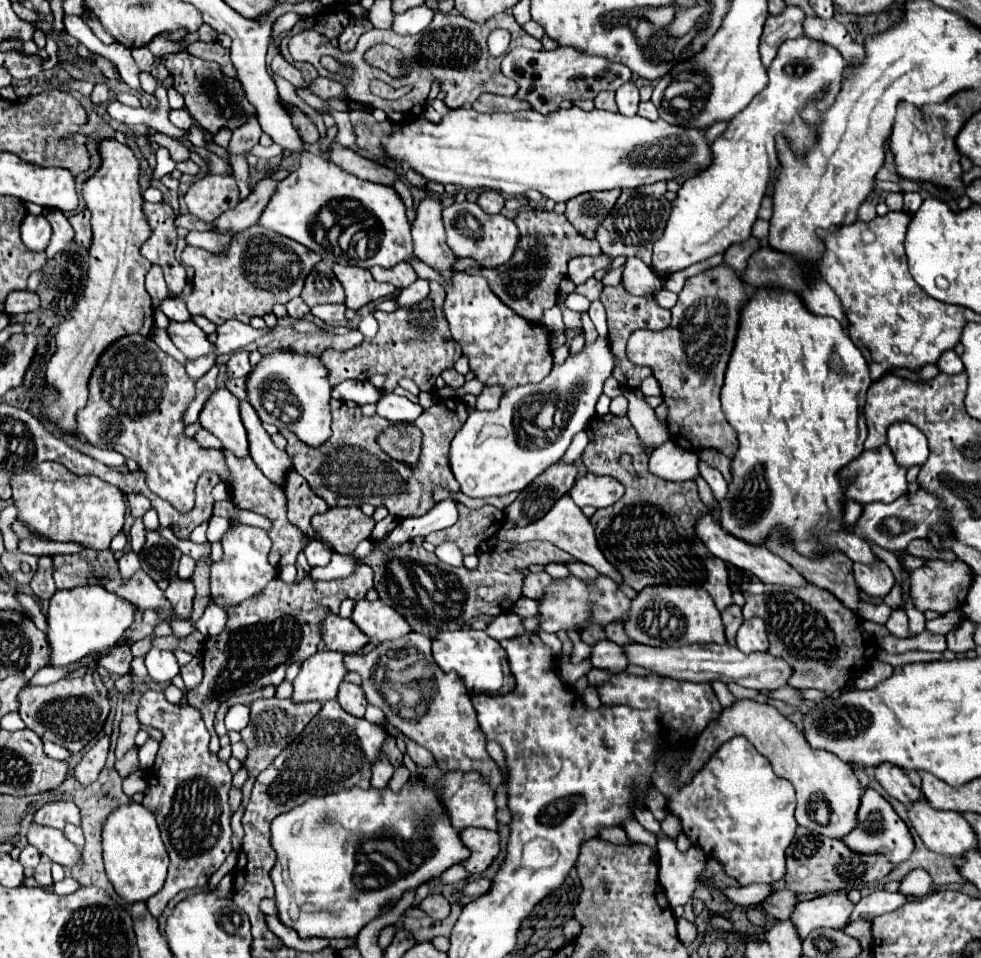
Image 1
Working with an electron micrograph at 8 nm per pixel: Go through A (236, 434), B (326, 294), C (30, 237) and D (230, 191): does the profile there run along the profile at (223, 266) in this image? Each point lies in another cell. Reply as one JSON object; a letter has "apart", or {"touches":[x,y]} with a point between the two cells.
{"A":"apart","B":{"touches":[307,275]},"C":"apart","D":"apart"}

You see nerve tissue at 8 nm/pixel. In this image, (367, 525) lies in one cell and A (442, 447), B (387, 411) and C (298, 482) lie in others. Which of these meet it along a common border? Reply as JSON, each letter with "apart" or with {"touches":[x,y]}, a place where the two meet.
{"A":{"touches":[345,506]},"B":"apart","C":{"touches":[313,527]}}

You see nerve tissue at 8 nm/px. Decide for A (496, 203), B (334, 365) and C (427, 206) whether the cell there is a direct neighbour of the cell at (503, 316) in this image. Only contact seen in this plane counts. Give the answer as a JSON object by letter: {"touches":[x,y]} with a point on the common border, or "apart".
{"A":"apart","B":{"touches":[445,315]},"C":{"touches":[434,268]}}

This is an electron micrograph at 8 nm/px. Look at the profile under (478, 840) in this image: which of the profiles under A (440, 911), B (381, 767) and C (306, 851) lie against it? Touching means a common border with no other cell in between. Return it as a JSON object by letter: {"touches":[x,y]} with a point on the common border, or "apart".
{"A":"apart","B":"apart","C":{"touches":[465,846]}}

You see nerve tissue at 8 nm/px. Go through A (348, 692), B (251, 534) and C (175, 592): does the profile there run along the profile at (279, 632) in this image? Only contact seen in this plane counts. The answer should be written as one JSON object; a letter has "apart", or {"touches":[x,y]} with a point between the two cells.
{"A":"apart","B":{"touches":[251,596]},"C":"apart"}

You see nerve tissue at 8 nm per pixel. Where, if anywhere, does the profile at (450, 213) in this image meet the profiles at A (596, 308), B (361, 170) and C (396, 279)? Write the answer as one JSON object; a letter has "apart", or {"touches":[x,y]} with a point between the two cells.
{"A":"apart","B":"apart","C":"apart"}

